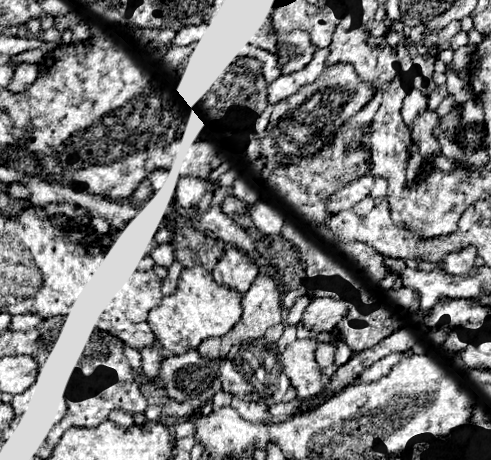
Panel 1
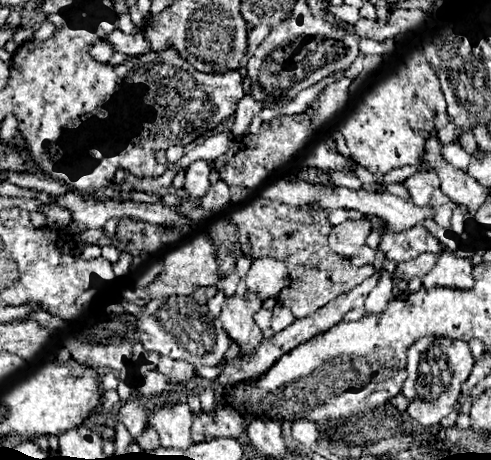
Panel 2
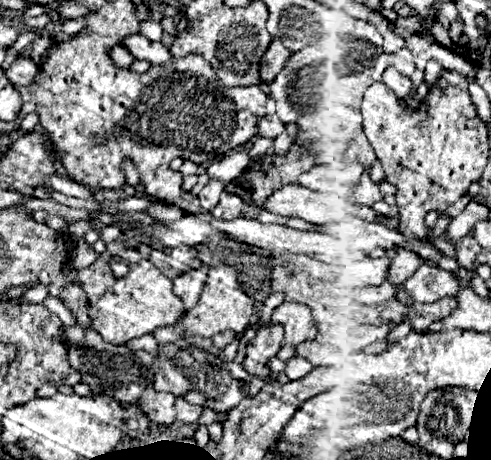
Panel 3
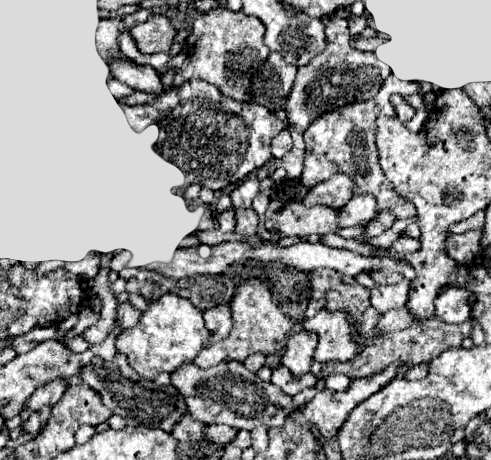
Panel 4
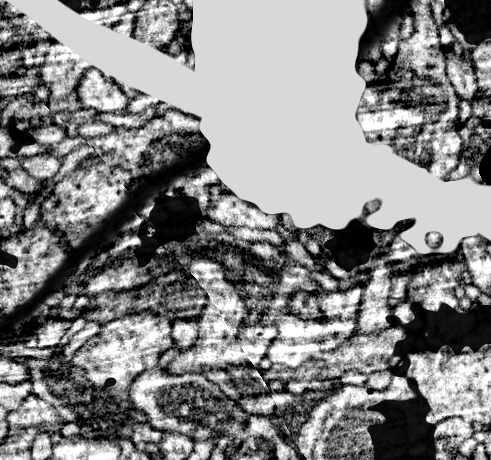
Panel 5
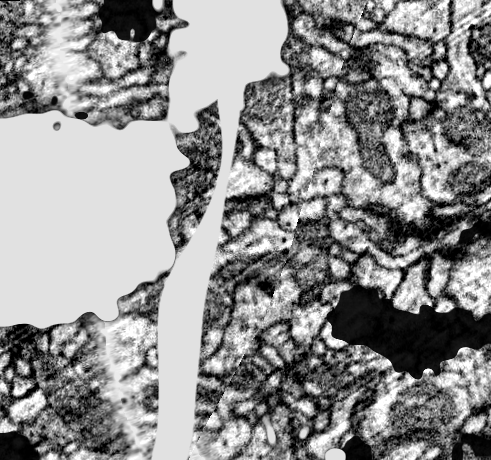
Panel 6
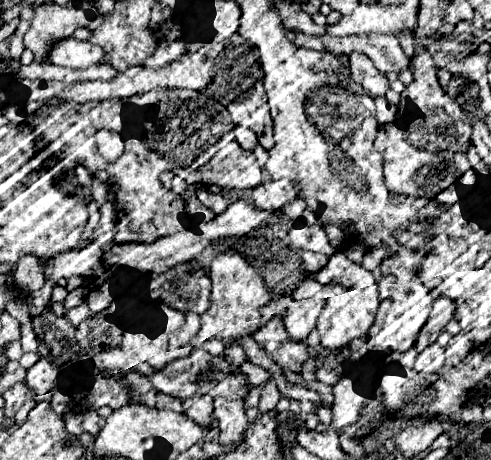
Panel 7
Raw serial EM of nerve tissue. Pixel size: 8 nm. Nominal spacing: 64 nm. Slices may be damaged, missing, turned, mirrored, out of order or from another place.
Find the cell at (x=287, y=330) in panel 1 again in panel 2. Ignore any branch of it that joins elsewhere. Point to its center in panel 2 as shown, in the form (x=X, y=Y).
(x=215, y=305)

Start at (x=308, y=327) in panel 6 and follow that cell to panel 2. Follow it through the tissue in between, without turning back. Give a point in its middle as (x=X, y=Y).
(x=237, y=316)

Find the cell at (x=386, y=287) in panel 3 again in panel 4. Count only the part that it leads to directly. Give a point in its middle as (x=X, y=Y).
(x=393, y=321)

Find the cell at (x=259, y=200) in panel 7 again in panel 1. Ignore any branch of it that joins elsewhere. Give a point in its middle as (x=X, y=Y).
(x=347, y=199)

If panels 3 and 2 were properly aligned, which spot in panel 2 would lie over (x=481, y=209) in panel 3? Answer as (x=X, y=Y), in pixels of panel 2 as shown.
(x=447, y=165)

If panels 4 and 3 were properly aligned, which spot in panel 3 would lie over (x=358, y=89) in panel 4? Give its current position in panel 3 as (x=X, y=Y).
(x=351, y=60)

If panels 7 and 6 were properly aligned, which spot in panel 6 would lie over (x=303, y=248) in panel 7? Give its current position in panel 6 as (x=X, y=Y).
(x=332, y=242)

